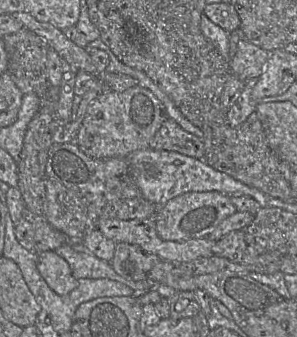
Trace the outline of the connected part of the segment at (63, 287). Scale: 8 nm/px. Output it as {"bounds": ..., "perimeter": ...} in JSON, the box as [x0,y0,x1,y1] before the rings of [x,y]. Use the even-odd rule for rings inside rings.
{"bounds":[36,251,78,296],"perimeter":[[[55,251],[39,253],[36,266],[47,285],[60,296],[67,295],[78,285],[68,263]]]}

